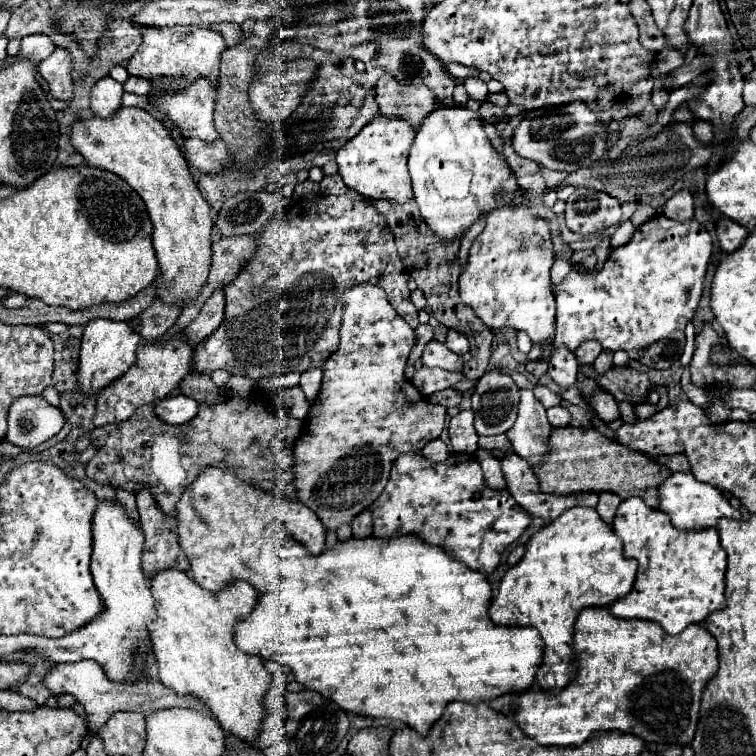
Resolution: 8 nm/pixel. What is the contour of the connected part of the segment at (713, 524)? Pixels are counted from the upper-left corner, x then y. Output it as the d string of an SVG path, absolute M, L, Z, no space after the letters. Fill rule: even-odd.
M671 474L661 486L659 486L659 508L661 512L669 514L671 524L677 530L705 530L705 528L717 528L719 518L733 518L741 520L741 512L729 504L729 500L723 496L723 492L711 484L703 484L695 480L693 474Z

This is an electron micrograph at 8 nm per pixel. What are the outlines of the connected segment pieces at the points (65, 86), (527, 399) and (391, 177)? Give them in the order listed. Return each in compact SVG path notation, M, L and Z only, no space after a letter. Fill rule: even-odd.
M55 50L47 60L39 62L39 74L49 84L55 100L71 100L73 80L71 80L71 56L67 50Z
M521 390L519 402L519 416L513 428L507 432L515 452L527 460L531 468L537 468L545 462L549 452L549 436L553 426L547 422L545 408L533 396L531 390Z
M375 116L353 140L349 140L341 150L337 150L339 174L347 188L359 192L371 200L395 200L405 204L413 200L411 180L407 172L409 148L415 140L415 128L405 120L387 120L385 116Z

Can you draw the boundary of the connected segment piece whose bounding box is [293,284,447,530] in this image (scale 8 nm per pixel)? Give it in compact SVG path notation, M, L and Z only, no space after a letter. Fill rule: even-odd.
M357 284L343 294L339 352L323 364L321 390L293 448L293 484L297 500L311 508L327 530L351 524L355 516L367 510L383 492L397 456L419 452L427 442L439 438L445 426L447 410L439 404L431 408L429 396L423 396L411 380L405 378L403 370L413 346L415 330L395 312L381 288Z

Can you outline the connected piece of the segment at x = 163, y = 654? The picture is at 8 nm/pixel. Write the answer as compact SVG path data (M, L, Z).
M163 570L151 582L151 592L155 598L157 620L151 624L151 642L153 654L157 658L159 680L163 686L171 688L179 696L193 696L207 706L207 710L219 720L227 734L233 734L239 740L251 740L259 736L263 728L263 698L269 690L269 674L263 668L263 660L259 656L247 656L235 644L235 624L249 616L249 612L257 604L257 590L247 584L231 584L231 588L223 592L203 592L199 584L195 584L187 574L179 570Z

